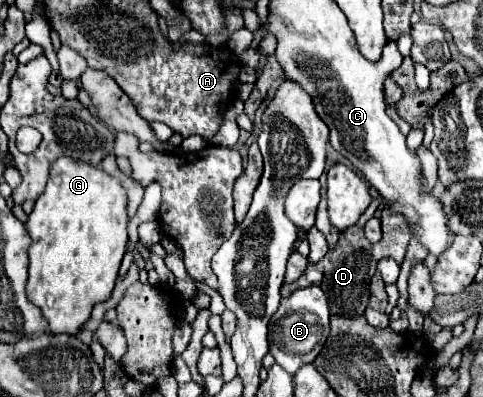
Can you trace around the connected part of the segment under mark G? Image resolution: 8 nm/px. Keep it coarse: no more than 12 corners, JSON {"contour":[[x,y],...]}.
{"contour":[[59,158],[27,220],[27,294],[77,334],[117,282],[127,194]]}

